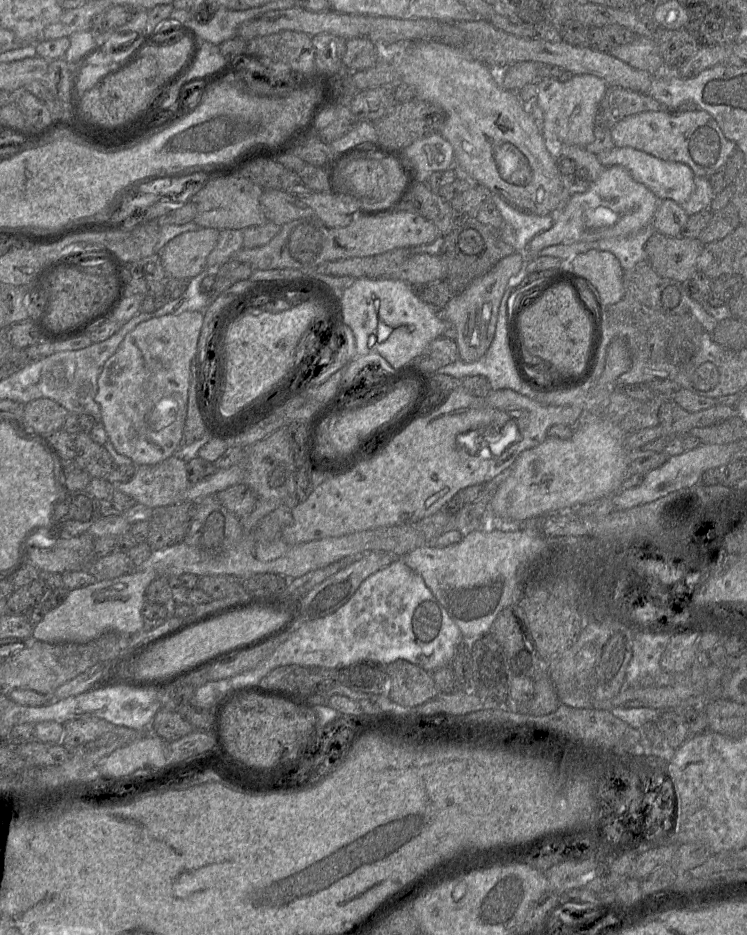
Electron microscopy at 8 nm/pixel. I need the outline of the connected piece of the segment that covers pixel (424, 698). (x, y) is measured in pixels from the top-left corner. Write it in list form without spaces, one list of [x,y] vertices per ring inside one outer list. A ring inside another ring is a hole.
[[[405,660],[386,666],[389,677],[389,698],[406,707],[422,705],[440,692],[432,674]]]

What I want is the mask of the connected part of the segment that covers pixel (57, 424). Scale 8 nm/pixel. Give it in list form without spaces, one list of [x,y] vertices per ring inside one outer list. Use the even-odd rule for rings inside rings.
[[[40,398],[24,405],[22,418],[33,430],[52,434],[62,429],[67,410],[51,399]]]

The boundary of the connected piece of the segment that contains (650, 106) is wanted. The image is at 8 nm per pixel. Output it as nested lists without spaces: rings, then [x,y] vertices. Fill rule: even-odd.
[[[609,85],[596,114],[596,124],[611,130],[622,119],[644,111],[667,109],[647,93]]]

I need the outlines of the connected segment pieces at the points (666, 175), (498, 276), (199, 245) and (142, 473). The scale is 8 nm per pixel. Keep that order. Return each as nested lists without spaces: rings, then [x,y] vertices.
[[[614,146],[609,150],[596,154],[604,167],[621,166],[625,168],[635,181],[646,186],[659,199],[672,199],[679,204],[686,203],[695,187],[695,174],[683,163],[660,159],[645,151],[632,147]]]
[[[515,251],[491,270],[473,281],[463,292],[455,293],[443,309],[442,317],[456,329],[458,359],[474,362],[488,350],[495,334],[498,310],[509,281],[524,267],[524,255]]]
[[[201,228],[171,239],[159,252],[162,266],[170,278],[191,279],[207,269],[207,258],[215,248],[220,230]]]
[[[172,455],[154,465],[136,466],[132,479],[113,485],[114,491],[130,495],[151,509],[179,503],[190,486],[186,463]]]

